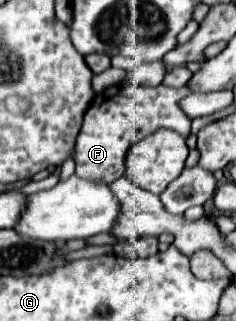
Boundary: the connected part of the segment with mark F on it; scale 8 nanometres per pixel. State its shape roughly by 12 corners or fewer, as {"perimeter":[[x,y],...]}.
{"perimeter":[[119,83],[91,101],[75,175],[113,183],[133,139],[187,137],[191,89]]}

